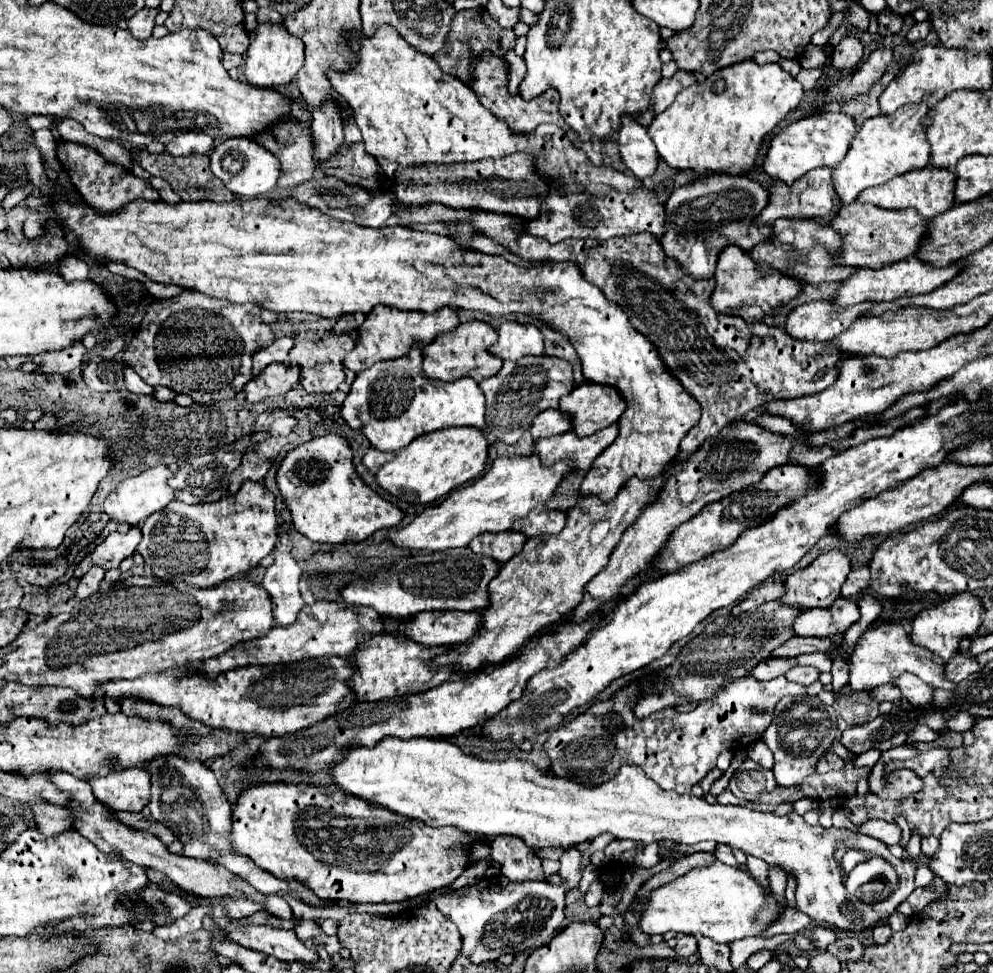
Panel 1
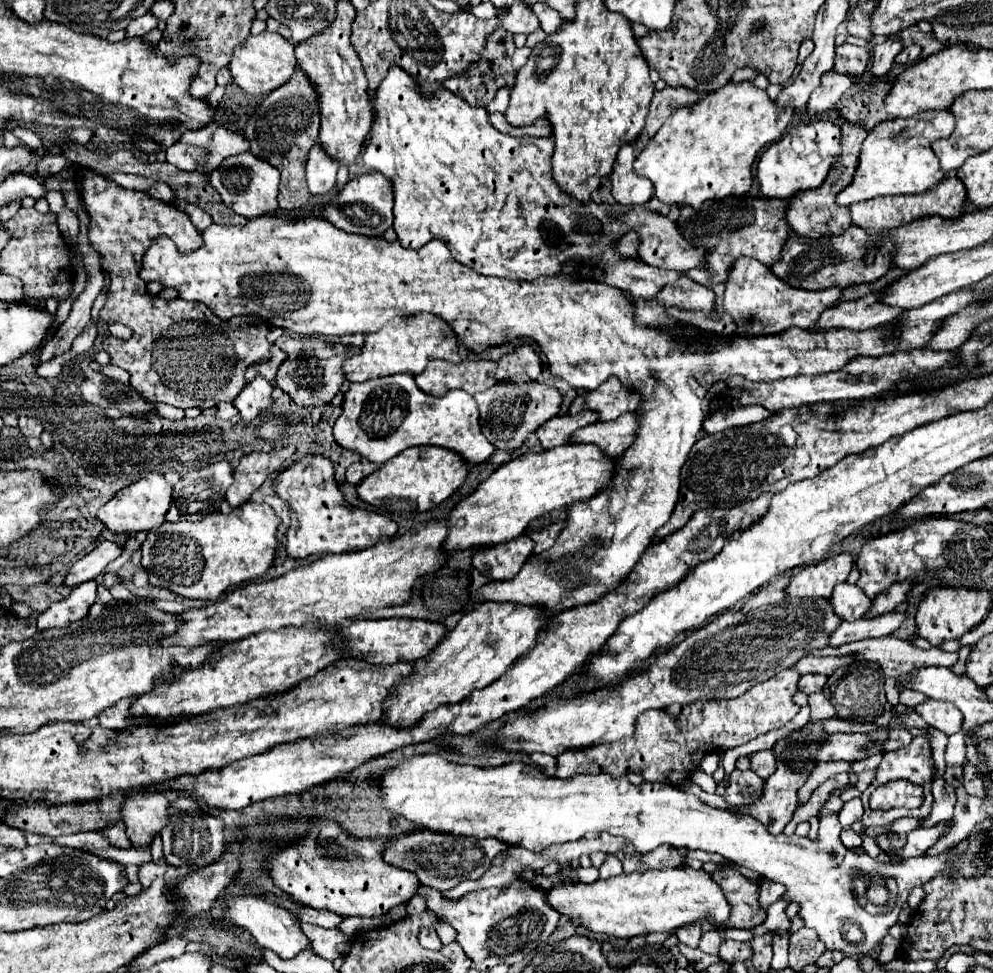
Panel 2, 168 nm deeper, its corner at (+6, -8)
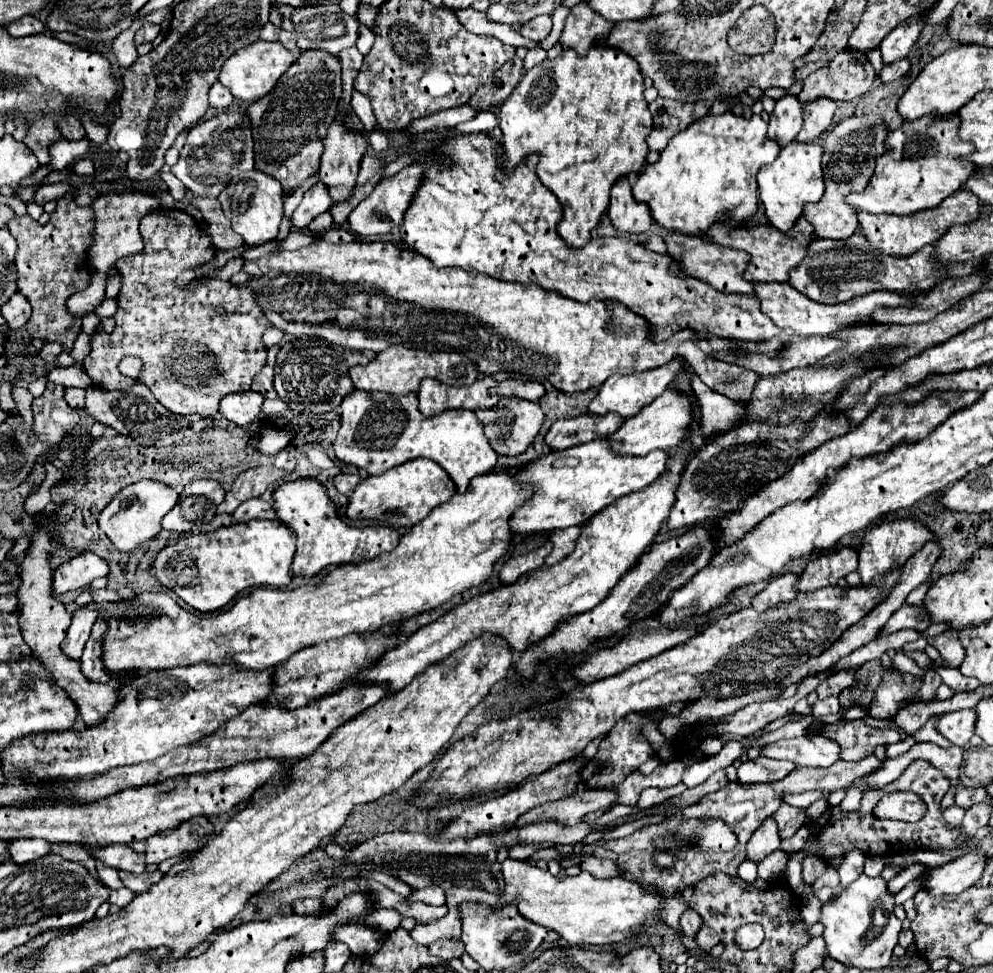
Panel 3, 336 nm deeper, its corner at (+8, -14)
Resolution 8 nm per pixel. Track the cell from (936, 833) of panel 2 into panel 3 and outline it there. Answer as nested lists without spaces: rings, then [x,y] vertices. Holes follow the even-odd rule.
[[[952,805],[952,807],[948,807],[948,809],[944,811],[944,817],[946,817],[946,823],[948,823],[950,827],[958,827],[958,825],[962,823],[964,809],[962,809],[962,807],[956,807],[956,805]]]

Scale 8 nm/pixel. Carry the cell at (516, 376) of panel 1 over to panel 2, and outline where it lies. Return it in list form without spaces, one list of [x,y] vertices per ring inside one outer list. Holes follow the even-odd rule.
[[[516,375],[512,377],[512,381],[496,383],[492,389],[484,393],[476,393],[474,399],[480,409],[480,425],[484,437],[488,437],[488,441],[496,449],[504,449],[504,451],[514,451],[522,447],[526,435],[534,433],[542,423],[558,415],[562,405],[562,397],[554,387],[546,383],[530,381],[526,375]]]

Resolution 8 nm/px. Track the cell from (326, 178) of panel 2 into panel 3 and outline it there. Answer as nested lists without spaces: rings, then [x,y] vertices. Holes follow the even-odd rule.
[[[318,181],[312,189],[308,189],[304,193],[302,203],[296,207],[296,211],[292,215],[294,227],[298,227],[298,229],[308,227],[314,221],[314,217],[328,211],[330,205],[332,205],[332,199],[330,199],[328,187],[324,187],[324,183]]]

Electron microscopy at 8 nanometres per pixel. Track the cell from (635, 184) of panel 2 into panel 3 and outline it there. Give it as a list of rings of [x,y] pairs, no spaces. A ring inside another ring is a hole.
[[[620,177],[614,183],[612,195],[610,195],[608,217],[618,231],[632,231],[632,233],[648,231],[652,223],[650,207],[634,199],[628,177]]]

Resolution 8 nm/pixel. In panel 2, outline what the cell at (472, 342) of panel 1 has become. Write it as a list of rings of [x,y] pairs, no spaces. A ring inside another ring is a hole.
[[[430,361],[424,373],[416,377],[416,385],[434,397],[442,397],[452,389],[462,389],[470,395],[496,385],[496,363],[492,361]]]

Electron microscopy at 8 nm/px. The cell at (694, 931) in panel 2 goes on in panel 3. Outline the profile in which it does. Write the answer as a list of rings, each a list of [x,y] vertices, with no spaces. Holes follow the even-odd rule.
[[[686,909],[680,917],[680,929],[682,929],[682,935],[686,937],[696,937],[696,933],[700,931],[702,927],[702,919],[700,915],[696,915],[692,909]]]

